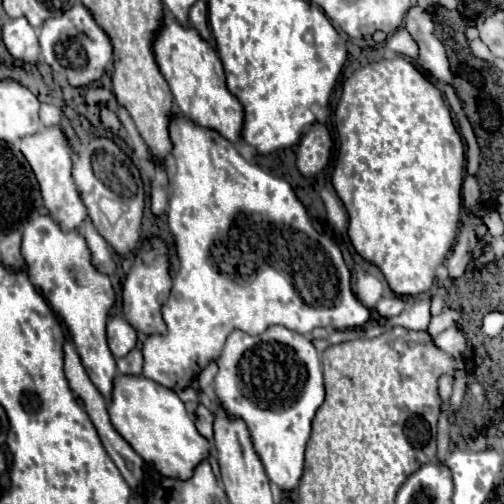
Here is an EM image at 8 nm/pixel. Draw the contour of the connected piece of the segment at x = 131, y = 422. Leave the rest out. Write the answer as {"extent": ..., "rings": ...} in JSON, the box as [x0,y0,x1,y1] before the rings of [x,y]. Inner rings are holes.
{"extent":[109,376,211,480],"rings":[[[145,376],[115,378],[109,416],[117,432],[161,476],[189,480],[195,468],[211,454],[211,442],[199,434],[177,393]]]}

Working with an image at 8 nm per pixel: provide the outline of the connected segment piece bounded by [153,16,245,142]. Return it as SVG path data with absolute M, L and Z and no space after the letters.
M165 16L161 32L153 42L153 50L157 64L175 96L179 112L193 124L219 132L229 142L241 142L245 110L241 102L227 90L225 70L215 48L205 42L197 30L181 28L171 16Z

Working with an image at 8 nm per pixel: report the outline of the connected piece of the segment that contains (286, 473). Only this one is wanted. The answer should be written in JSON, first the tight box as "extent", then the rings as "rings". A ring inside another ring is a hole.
{"extent":[213,326,325,494],"rings":[[[271,326],[259,336],[233,330],[217,364],[219,372],[215,376],[213,390],[219,406],[229,416],[241,418],[247,424],[253,448],[259,454],[269,480],[277,484],[283,494],[291,494],[299,486],[303,476],[303,452],[311,434],[311,420],[325,400],[325,382],[319,352],[307,336],[297,334],[285,326]]]}

